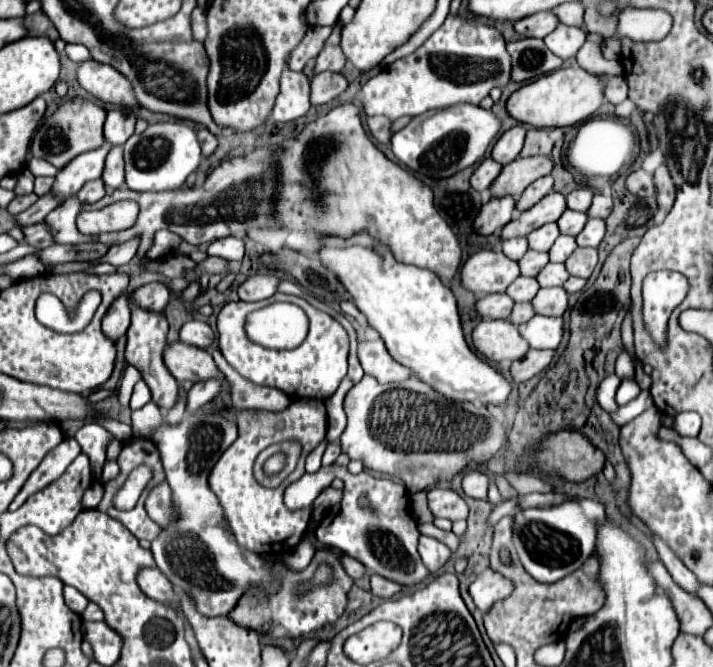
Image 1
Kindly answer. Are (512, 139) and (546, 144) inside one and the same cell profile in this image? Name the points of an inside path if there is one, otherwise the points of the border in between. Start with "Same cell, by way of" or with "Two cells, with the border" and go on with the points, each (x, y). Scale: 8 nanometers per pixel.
Two cells, with the border (518, 157), (519, 152), (521, 152), (524, 146), (527, 127)

